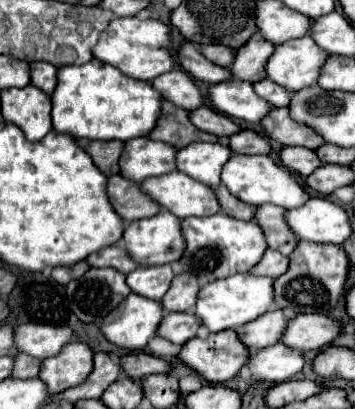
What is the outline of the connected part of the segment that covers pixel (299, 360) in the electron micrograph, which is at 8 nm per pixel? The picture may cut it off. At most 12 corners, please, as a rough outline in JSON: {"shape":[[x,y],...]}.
{"shape":[[285,344],[255,352],[257,380],[285,382],[305,366],[305,352]]}

